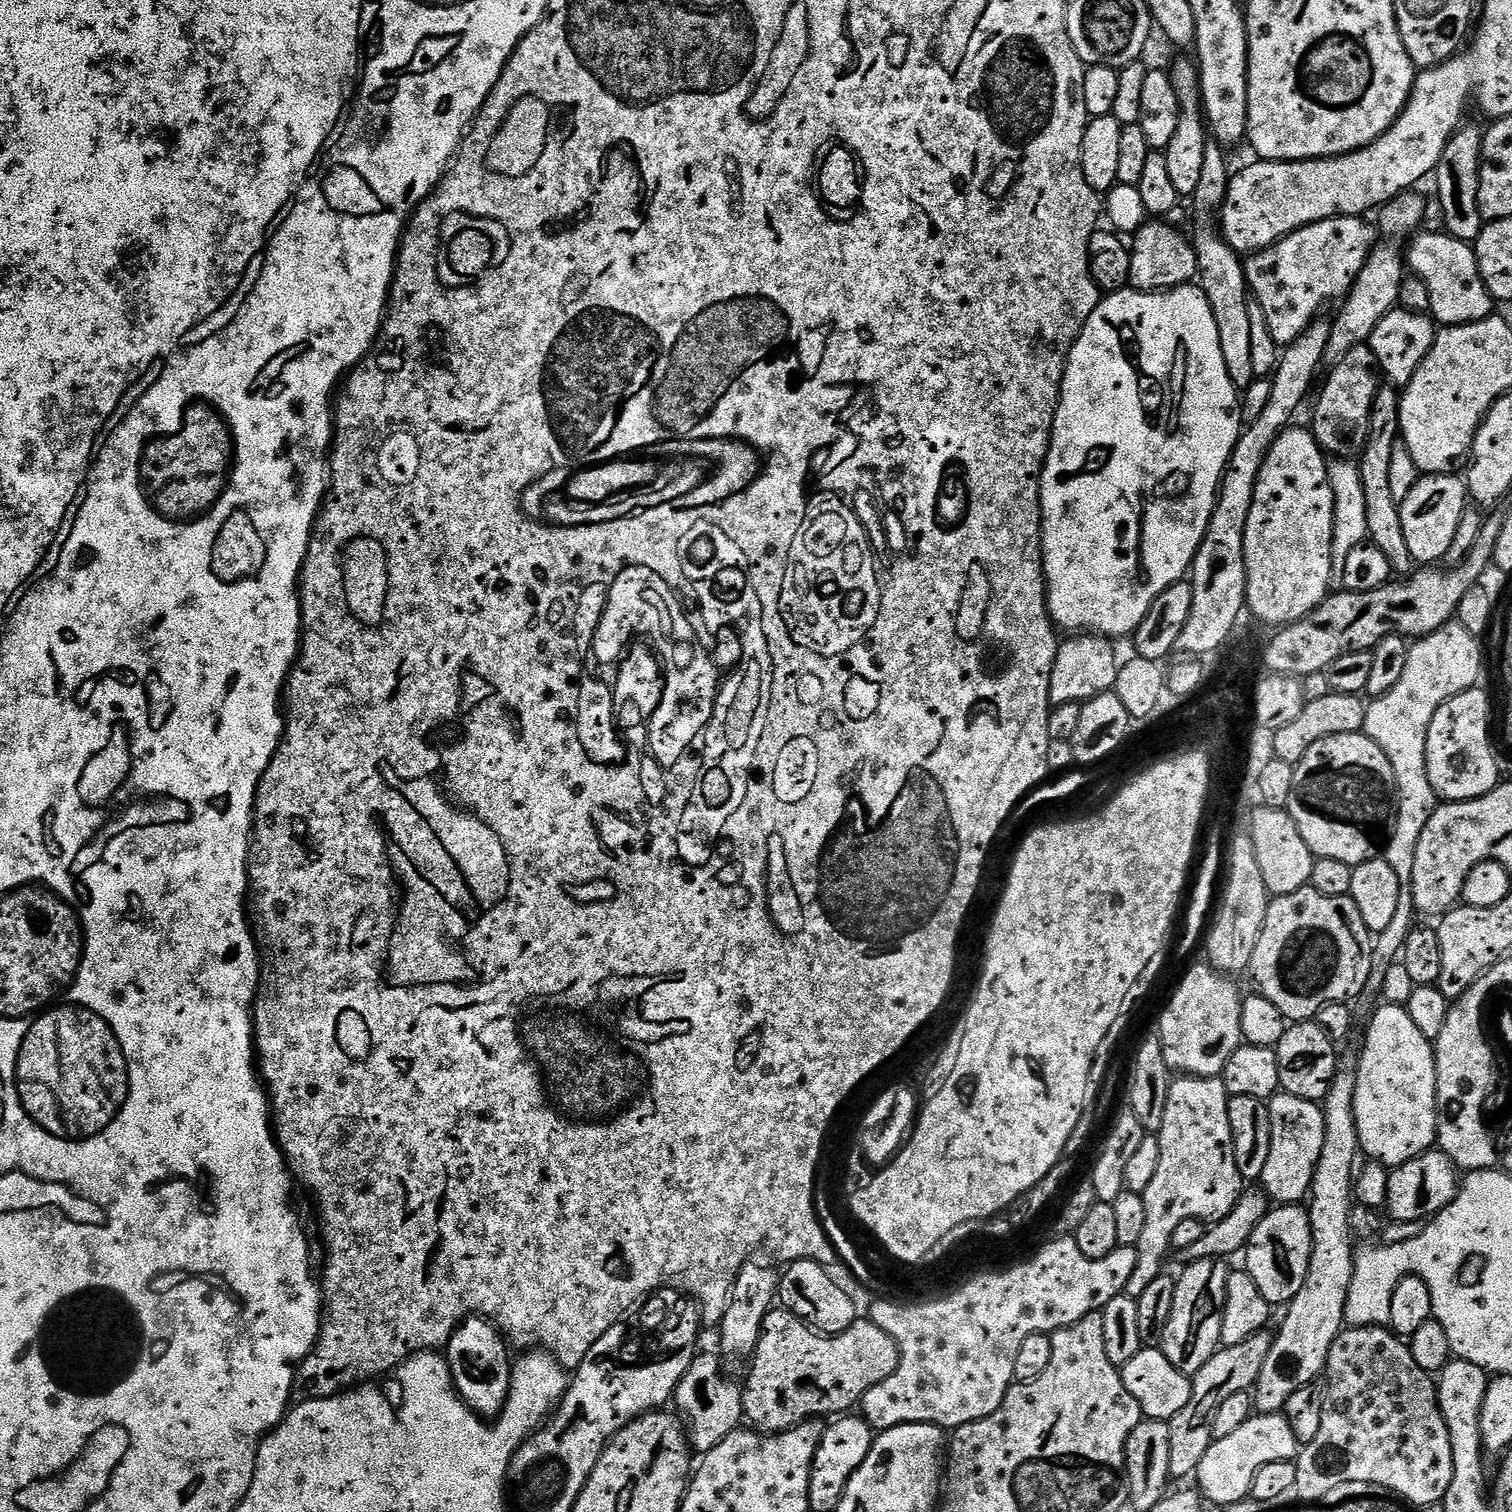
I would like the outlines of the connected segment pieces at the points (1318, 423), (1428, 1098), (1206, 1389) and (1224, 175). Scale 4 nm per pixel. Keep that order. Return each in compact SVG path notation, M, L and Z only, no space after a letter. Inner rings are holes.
M1367 344L1354 346L1346 358L1331 365L1328 381L1316 400L1316 417L1310 431L1325 453L1332 458L1356 458L1364 451L1370 434L1370 418L1378 387L1376 359Z
M1381 1003L1373 1011L1371 1019L1367 1021L1368 1033L1364 1036L1364 1049L1359 1049L1358 1078L1356 1079L1356 1089L1354 1090L1354 1122L1356 1123L1356 1133L1360 1143L1360 1152L1368 1155L1369 1161L1383 1164L1385 1169L1391 1170L1418 1158L1422 1153L1429 1151L1436 1144L1436 1050L1433 1041L1426 1038L1426 1034L1418 1031L1418 1026L1414 1026L1410 1018L1407 1007L1399 1004Z
M1265 1330L1255 1332L1246 1338L1246 1342L1238 1342L1238 1346L1221 1347L1210 1362L1191 1377L1190 1402L1186 1402L1186 1406L1182 1406L1170 1421L1170 1474L1173 1481L1178 1482L1183 1476L1195 1477L1198 1462L1202 1462L1206 1450L1210 1450L1212 1445L1212 1413L1219 1404L1226 1402L1226 1398L1230 1398L1230 1394L1249 1391L1255 1385L1258 1374L1262 1374L1262 1362L1266 1362L1266 1354L1270 1354L1272 1337L1273 1333Z
M1210 142L1206 146L1206 159L1202 161L1202 179L1198 181L1198 190L1190 198L1192 204L1192 224L1196 227L1194 247L1196 249L1196 270L1198 287L1204 291L1214 310L1214 322L1218 326L1218 342L1222 346L1222 359L1226 361L1226 374L1234 382L1237 390L1247 390L1257 379L1254 374L1250 347L1250 289L1244 277L1245 261L1241 253L1236 252L1224 238L1218 223L1224 199L1228 193L1228 160L1225 149Z

